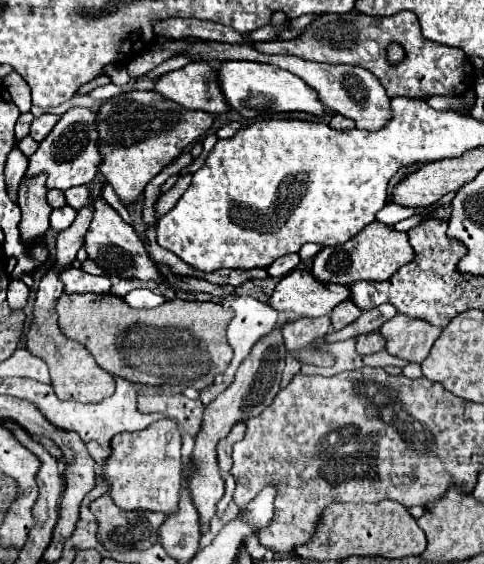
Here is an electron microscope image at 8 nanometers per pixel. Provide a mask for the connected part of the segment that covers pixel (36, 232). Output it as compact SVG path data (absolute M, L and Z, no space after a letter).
M39 175L27 183L21 181L19 185L17 205L21 207L21 213L23 213L19 231L27 251L33 249L45 237L45 231L49 229L49 215L53 209L45 201L45 195L47 195L45 179L47 179L45 175Z

